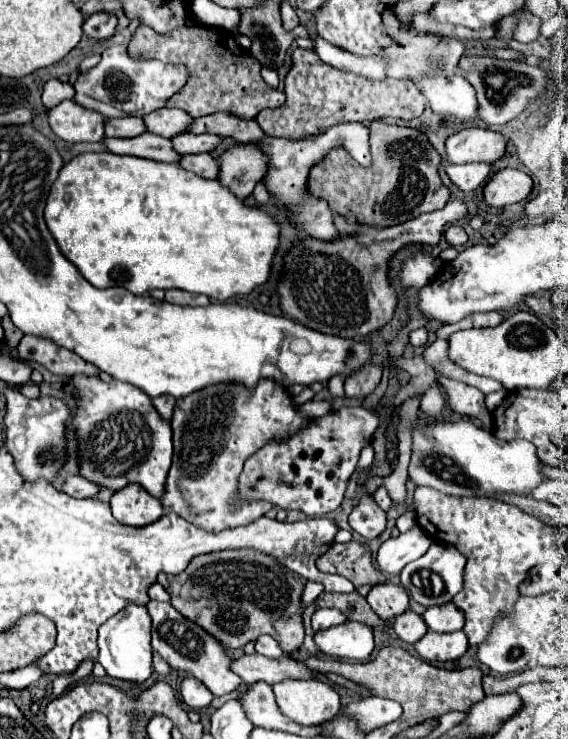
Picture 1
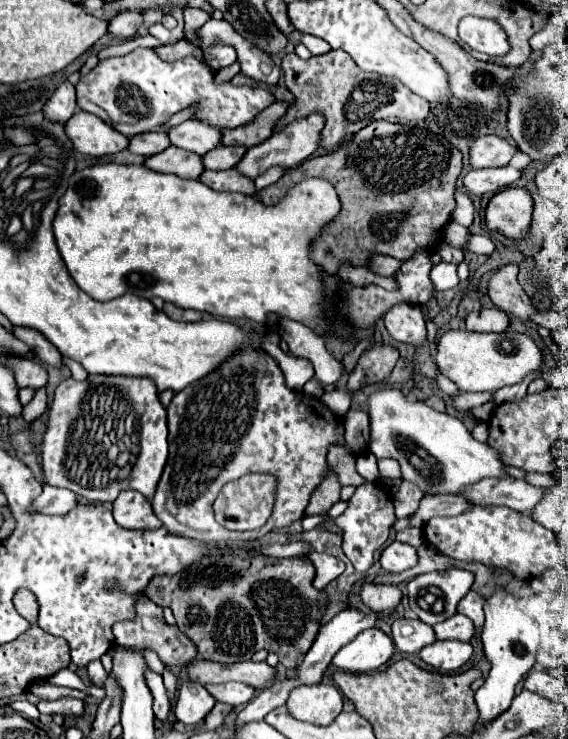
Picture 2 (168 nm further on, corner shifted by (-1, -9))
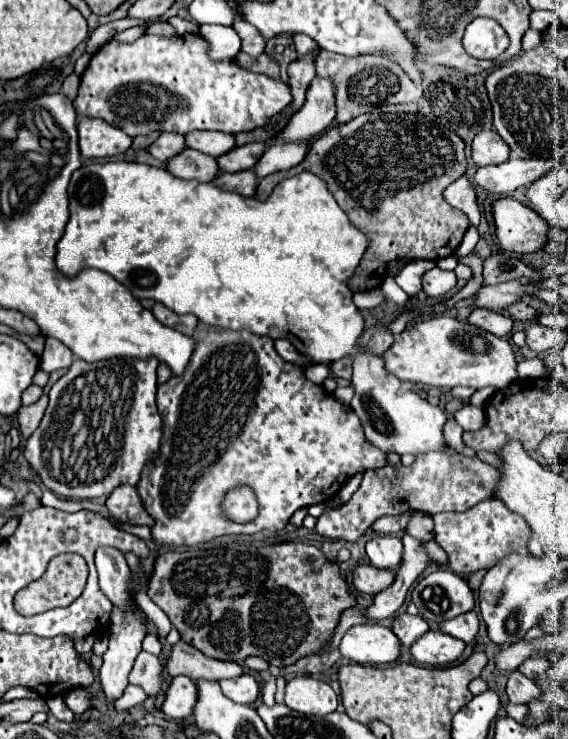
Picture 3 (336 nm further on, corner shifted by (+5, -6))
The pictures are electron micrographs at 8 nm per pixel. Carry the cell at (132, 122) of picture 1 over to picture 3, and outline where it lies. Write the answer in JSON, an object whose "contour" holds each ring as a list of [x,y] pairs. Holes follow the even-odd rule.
{"contour":[[[162,132],[154,144],[150,144],[148,152],[156,158],[166,162],[168,158],[176,156],[184,148],[184,136],[182,134],[172,134],[172,132]]]}

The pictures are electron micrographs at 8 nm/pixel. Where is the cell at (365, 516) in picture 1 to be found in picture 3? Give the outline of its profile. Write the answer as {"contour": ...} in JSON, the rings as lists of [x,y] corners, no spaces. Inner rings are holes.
{"contour":[[[428,452],[424,456],[418,456],[410,466],[402,466],[402,464],[396,464],[396,466],[384,466],[384,468],[378,468],[378,470],[366,470],[364,474],[364,480],[360,484],[360,488],[352,494],[352,498],[342,504],[340,508],[334,508],[334,510],[328,510],[324,512],[320,518],[318,518],[318,524],[316,524],[316,532],[320,536],[326,536],[326,538],[332,538],[332,540],[346,540],[346,542],[358,542],[366,530],[378,520],[382,518],[384,514],[402,514],[406,510],[420,510],[424,514],[438,514],[438,512],[464,512],[468,510],[470,506],[482,502],[482,500],[488,500],[488,498],[494,498],[496,496],[496,486],[500,482],[500,472],[496,468],[492,468],[490,464],[478,460],[478,458],[466,458],[462,454],[454,454],[454,456],[448,456],[448,454],[442,454],[442,452]]]}

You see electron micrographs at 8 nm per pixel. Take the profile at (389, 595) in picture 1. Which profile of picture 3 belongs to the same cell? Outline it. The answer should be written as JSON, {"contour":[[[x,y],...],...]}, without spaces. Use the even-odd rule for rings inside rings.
{"contour":[[[358,566],[354,570],[354,588],[360,594],[378,594],[386,590],[394,582],[394,574],[390,570],[380,570],[374,566]]]}

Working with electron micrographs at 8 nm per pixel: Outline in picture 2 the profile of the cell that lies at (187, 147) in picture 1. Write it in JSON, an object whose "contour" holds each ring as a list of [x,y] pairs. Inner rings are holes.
{"contour":[[[216,147],[216,151],[210,151],[202,157],[206,169],[232,169],[238,165],[238,161],[244,157],[248,149],[246,147]]]}

